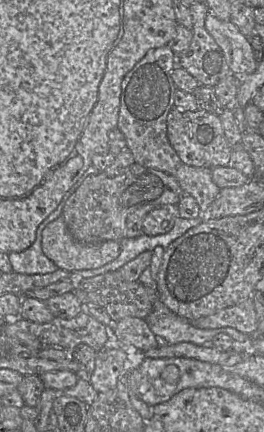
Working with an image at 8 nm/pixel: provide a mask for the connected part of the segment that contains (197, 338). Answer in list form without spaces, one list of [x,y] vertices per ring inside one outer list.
[[[159,299],[155,302],[152,312],[145,318],[151,331],[162,339],[162,342],[168,342],[169,344],[177,344],[182,342],[190,342],[199,346],[209,346],[212,344],[212,339],[220,334],[226,332],[220,332],[219,328],[216,329],[200,329],[195,327],[182,317],[177,316],[171,312]]]

